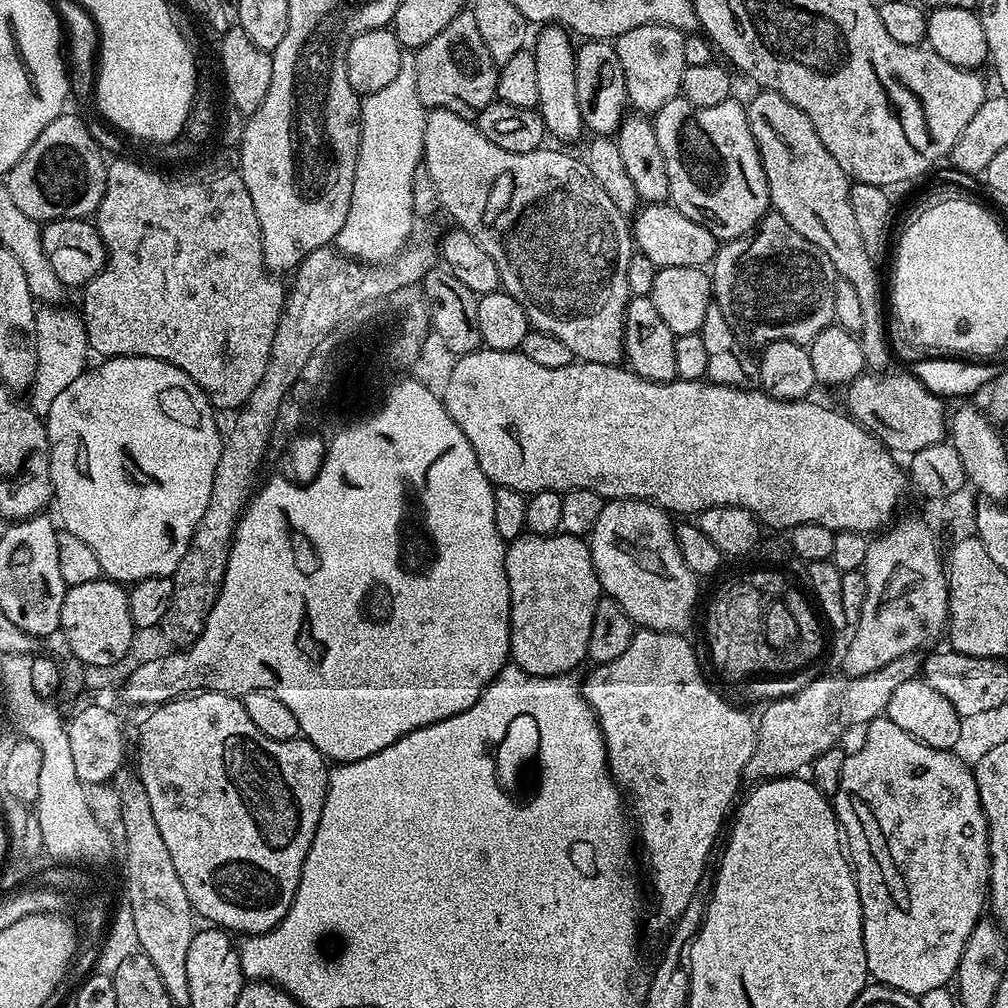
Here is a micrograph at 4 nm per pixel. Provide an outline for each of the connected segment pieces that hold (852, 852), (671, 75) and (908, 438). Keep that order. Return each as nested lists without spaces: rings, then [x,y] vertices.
[[[881,714],[871,720],[863,729],[864,741],[856,753],[848,754],[842,766],[841,782],[834,795],[836,820],[840,824],[843,843],[846,845],[846,855],[852,865],[856,878],[862,918],[864,919],[864,949],[868,963],[868,975],[875,983],[885,988],[896,988],[914,997],[926,994],[926,990],[938,990],[945,987],[955,977],[962,950],[974,930],[974,926],[982,918],[988,899],[988,869],[990,857],[988,854],[988,823],[984,811],[980,809],[980,795],[976,785],[976,773],[968,768],[955,755],[952,750],[931,748],[915,740],[906,730],[894,726],[887,715]]]
[[[643,24],[614,40],[618,62],[622,62],[628,104],[637,113],[655,114],[674,97],[681,95],[680,83],[686,67],[682,54],[685,33],[665,24]]]
[[[892,371],[876,375],[861,374],[853,378],[843,389],[843,407],[847,415],[863,428],[871,430],[893,454],[911,454],[926,450],[926,446],[941,443],[945,439],[950,419],[946,408],[944,412],[945,401],[934,395],[911,371]]]

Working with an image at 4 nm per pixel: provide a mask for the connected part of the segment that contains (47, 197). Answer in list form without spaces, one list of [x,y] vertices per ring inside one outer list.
[[[62,114],[34,138],[34,146],[22,154],[22,158],[8,171],[6,183],[14,203],[28,215],[29,218],[41,222],[49,220],[83,220],[91,217],[96,207],[102,202],[102,194],[106,186],[108,164],[92,137],[92,132],[76,116]]]

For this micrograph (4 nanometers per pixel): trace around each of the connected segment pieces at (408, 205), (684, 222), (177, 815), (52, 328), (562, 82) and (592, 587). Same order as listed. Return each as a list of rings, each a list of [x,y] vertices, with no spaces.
[[[412,62],[401,63],[398,74],[391,82],[382,86],[382,90],[374,90],[369,96],[360,101],[360,149],[356,159],[354,170],[354,190],[350,194],[350,210],[346,214],[346,222],[342,222],[342,230],[338,230],[334,241],[335,247],[343,252],[345,256],[360,261],[362,264],[383,264],[385,261],[396,259],[401,251],[409,243],[408,235],[412,232],[414,217],[412,214],[412,199],[410,198],[410,181],[414,178],[414,170],[422,163],[424,155],[424,118],[426,109],[424,103],[418,98],[418,78],[416,77],[416,65]]]
[[[670,202],[663,204],[645,203],[631,217],[630,231],[638,252],[650,258],[656,268],[669,268],[670,266],[694,266],[704,268],[711,265],[716,256],[718,241],[706,226],[698,226],[691,218],[686,218],[682,210],[675,208]]]
[[[201,690],[195,694],[185,694],[175,700],[155,705],[149,712],[152,713],[140,724],[140,741],[136,744],[134,767],[140,773],[142,786],[146,786],[146,795],[150,797],[150,810],[154,810],[154,822],[158,822],[158,834],[162,834],[162,839],[166,842],[166,850],[170,850],[174,870],[178,870],[178,878],[186,890],[186,898],[190,898],[193,913],[197,917],[205,916],[209,925],[219,926],[232,934],[259,934],[277,928],[294,902],[302,866],[306,862],[310,842],[314,842],[318,818],[322,818],[322,806],[328,793],[329,761],[309,740],[266,738],[266,734],[262,734],[262,730],[254,726],[250,714],[246,714],[243,699],[221,692]]]
[[[44,306],[36,314],[36,333],[38,334],[38,370],[30,389],[30,406],[36,415],[47,417],[50,402],[74,382],[89,367],[90,349],[84,321],[79,311],[71,312],[64,306]]]
[[[544,26],[541,27],[540,33],[535,33],[534,47],[532,53],[538,64],[538,102],[539,113],[544,119],[544,127],[549,137],[557,136],[560,140],[576,140],[580,136],[580,132],[585,131],[582,122],[582,114],[578,110],[578,90],[574,82],[574,70],[576,69],[576,48],[572,44],[573,37],[565,27],[561,26]]]
[[[525,534],[505,547],[504,557],[506,578],[510,582],[511,663],[531,676],[563,676],[571,673],[571,668],[585,663],[590,646],[590,626],[594,622],[594,606],[602,595],[591,547],[578,536]]]

